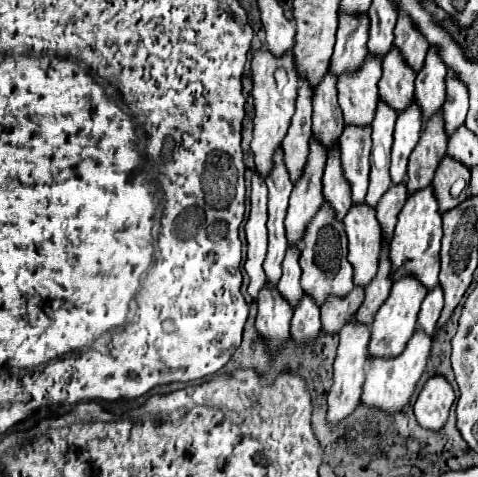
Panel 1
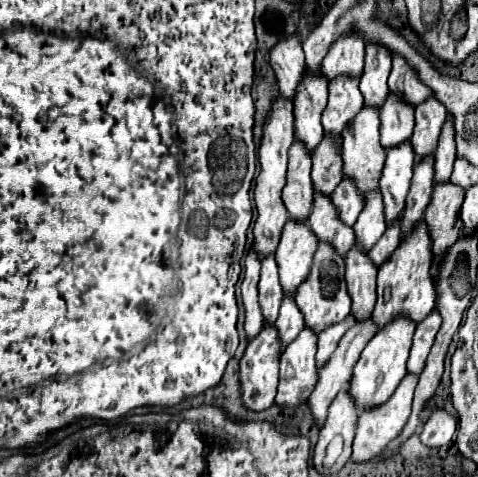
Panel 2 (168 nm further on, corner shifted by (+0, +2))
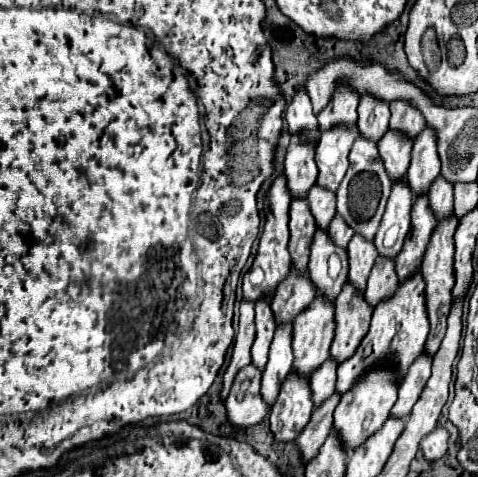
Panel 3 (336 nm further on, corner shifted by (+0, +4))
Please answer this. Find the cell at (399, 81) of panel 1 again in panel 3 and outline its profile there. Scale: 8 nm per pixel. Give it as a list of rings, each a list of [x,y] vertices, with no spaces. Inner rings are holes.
[[[387,130],[381,140],[377,142],[379,154],[383,158],[383,164],[387,166],[387,172],[391,180],[399,180],[407,174],[407,166],[411,160],[411,138],[399,130]]]

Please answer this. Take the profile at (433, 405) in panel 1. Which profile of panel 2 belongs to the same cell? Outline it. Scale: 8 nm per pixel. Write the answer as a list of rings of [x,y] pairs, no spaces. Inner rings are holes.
[[[435,410],[433,416],[425,422],[419,438],[425,446],[439,448],[439,446],[445,446],[451,440],[455,426],[457,426],[457,422],[451,414],[447,414],[445,410]]]

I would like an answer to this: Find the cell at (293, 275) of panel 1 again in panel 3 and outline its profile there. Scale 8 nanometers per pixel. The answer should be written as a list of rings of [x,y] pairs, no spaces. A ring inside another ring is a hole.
[[[291,322],[279,324],[279,328],[275,330],[275,338],[271,342],[269,362],[263,370],[263,384],[261,384],[261,394],[269,404],[275,402],[279,394],[279,386],[283,384],[283,378],[291,370],[291,364],[293,364],[291,342],[293,342],[293,324]]]

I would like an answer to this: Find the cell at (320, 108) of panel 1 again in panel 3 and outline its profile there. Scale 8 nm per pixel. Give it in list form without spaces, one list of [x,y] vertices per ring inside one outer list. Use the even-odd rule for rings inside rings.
[[[315,184],[311,186],[311,192],[307,198],[311,204],[311,212],[315,216],[315,224],[319,228],[327,228],[331,218],[335,216],[335,192]]]

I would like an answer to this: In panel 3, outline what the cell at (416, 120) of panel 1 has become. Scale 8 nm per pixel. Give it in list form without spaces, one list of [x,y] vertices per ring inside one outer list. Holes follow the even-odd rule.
[[[401,178],[399,182],[393,182],[381,226],[375,234],[375,248],[379,254],[395,258],[397,252],[401,250],[403,240],[411,228],[409,220],[411,206],[413,206],[413,192],[409,190],[407,180]]]

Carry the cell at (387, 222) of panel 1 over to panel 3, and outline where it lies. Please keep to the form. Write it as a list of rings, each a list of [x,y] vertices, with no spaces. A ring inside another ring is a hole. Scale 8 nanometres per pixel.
[[[377,256],[375,266],[367,280],[365,298],[369,300],[371,306],[375,306],[375,302],[379,302],[379,298],[387,298],[387,294],[391,294],[391,290],[395,290],[397,284],[399,278],[395,272],[395,260],[387,256]]]

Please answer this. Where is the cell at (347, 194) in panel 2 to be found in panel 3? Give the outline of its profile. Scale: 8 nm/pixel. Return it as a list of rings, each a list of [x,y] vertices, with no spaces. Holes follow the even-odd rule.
[[[335,214],[331,224],[329,224],[329,234],[333,238],[333,242],[341,248],[347,248],[347,242],[351,240],[351,236],[355,234],[355,230],[351,226],[347,226],[347,222],[343,220],[341,214]]]

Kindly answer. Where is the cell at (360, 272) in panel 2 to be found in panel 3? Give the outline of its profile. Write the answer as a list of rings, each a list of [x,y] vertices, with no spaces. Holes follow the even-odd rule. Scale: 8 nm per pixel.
[[[345,282],[341,294],[335,300],[335,338],[331,344],[331,356],[337,362],[349,358],[355,352],[355,346],[363,340],[369,330],[371,306],[365,300],[365,292],[359,292],[351,282]]]

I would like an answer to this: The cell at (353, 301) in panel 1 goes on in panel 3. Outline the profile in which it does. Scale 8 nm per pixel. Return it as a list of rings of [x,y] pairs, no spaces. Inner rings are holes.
[[[327,358],[321,366],[317,366],[311,372],[311,392],[313,392],[311,398],[313,398],[315,406],[319,406],[327,396],[333,394],[335,382],[337,382],[335,370],[337,370],[337,360]]]

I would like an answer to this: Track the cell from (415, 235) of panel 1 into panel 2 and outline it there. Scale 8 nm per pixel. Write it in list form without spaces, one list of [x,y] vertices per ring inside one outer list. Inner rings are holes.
[[[425,222],[417,224],[415,230],[405,238],[403,244],[393,252],[393,256],[379,268],[377,276],[377,304],[373,310],[373,320],[377,332],[391,324],[395,318],[407,318],[415,324],[425,320],[425,316],[435,306],[435,288],[431,282],[429,266],[431,266],[431,238],[427,234]]]

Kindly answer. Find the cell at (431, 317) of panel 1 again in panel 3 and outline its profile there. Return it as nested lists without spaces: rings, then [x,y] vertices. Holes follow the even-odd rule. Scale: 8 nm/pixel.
[[[421,352],[417,356],[417,360],[409,366],[403,382],[399,384],[399,398],[393,406],[391,416],[405,418],[411,414],[411,408],[413,408],[415,400],[419,398],[429,376],[431,376],[431,356],[427,352]]]

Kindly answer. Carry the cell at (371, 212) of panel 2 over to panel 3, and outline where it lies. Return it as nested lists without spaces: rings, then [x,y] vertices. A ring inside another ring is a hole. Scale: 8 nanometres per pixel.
[[[355,234],[347,246],[349,252],[349,282],[363,290],[367,284],[367,274],[371,272],[371,266],[377,258],[377,250],[373,240],[363,238],[361,234]]]

